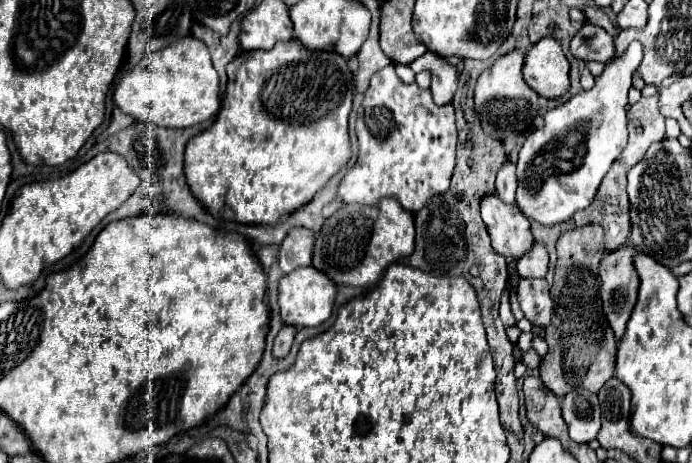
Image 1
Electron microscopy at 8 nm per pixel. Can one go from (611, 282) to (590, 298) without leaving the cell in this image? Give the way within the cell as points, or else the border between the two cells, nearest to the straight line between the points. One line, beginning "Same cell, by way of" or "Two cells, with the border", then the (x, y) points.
Two cells, with the border (607, 252), (599, 264), (599, 276), (601, 279), (600, 295), (603, 303), (603, 312), (607, 317), (607, 324), (610, 324), (617, 340)

